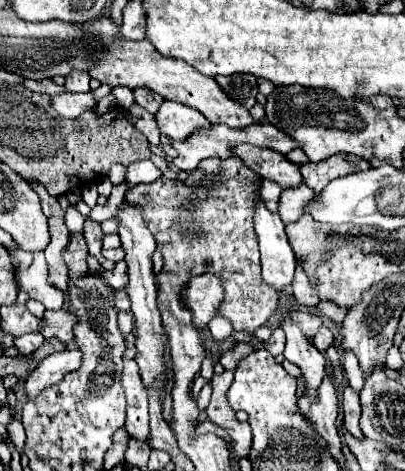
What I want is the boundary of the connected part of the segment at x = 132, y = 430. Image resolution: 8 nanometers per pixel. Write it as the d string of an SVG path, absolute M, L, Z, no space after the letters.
M125 358L121 372L121 386L127 398L127 434L135 440L149 438L149 414L147 414L147 392L135 360Z

